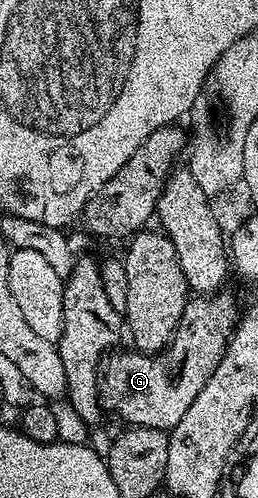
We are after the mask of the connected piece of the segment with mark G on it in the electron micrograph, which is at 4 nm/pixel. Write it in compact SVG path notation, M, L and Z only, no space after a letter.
M225 291L197 294L186 299L183 318L173 332L173 338L169 345L160 354L128 350L129 352L118 351L113 354L118 354L118 356L110 355L99 369L97 382L102 409L106 413L117 412L119 419L126 420L124 423L134 428L173 429L179 422L179 418L183 418L183 414L187 414L191 402L195 402L195 398L199 398L199 390L203 390L203 386L207 386L207 378L211 378L211 374L215 374L215 366L219 366L229 345L229 340L233 337L233 331L237 329L239 304L237 308L236 298Z

